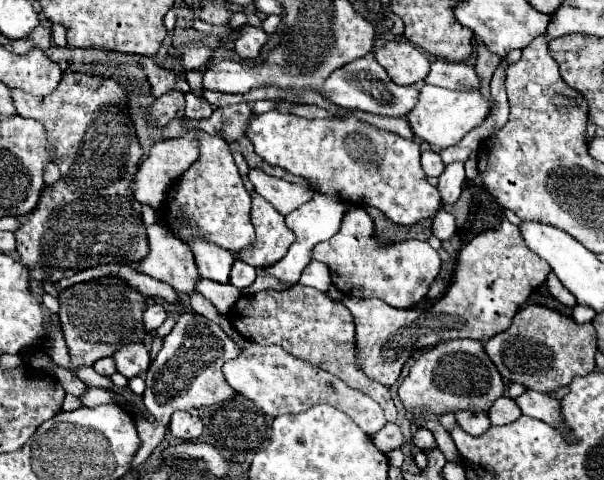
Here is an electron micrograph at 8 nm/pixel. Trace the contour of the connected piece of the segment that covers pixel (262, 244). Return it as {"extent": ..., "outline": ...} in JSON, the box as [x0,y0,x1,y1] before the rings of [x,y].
{"extent":[240,193,294,267],"outline":[[[252,193],[252,225],[256,229],[256,241],[250,251],[242,253],[240,259],[252,267],[270,267],[278,263],[292,241],[294,233],[284,225],[284,215],[280,215],[264,197]]]}

